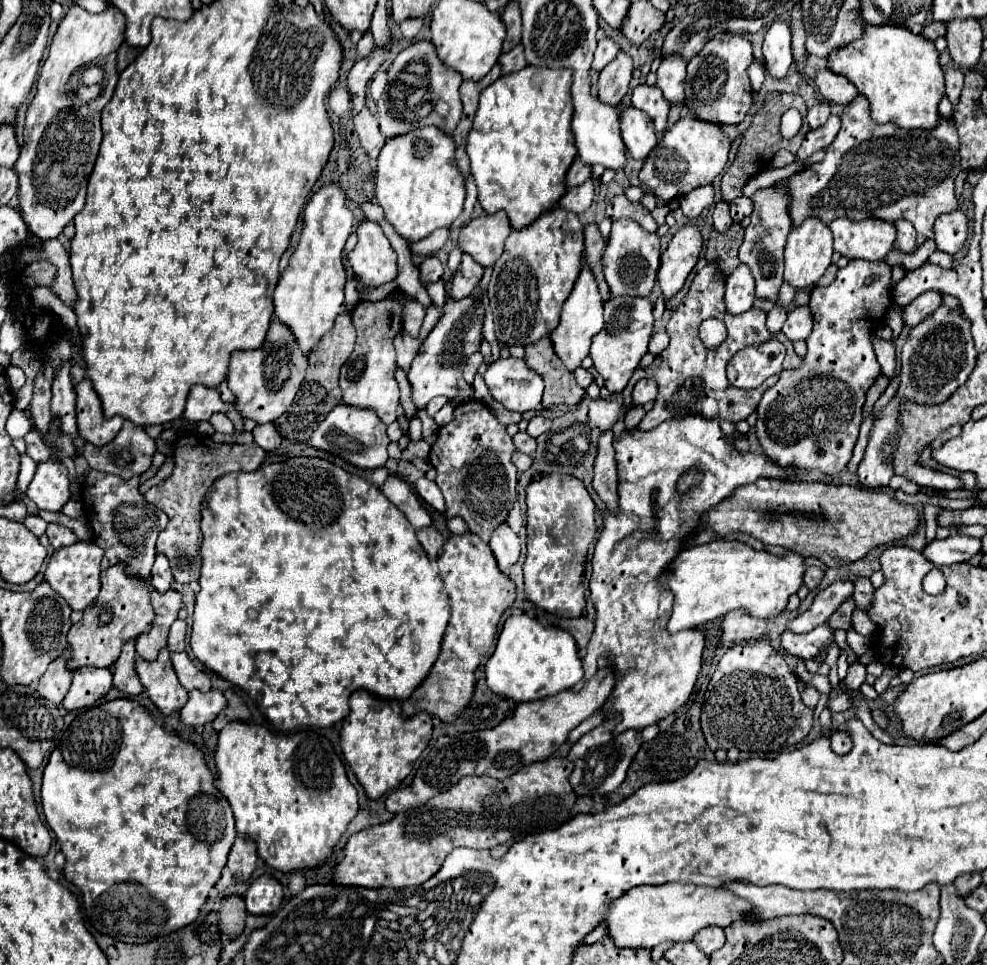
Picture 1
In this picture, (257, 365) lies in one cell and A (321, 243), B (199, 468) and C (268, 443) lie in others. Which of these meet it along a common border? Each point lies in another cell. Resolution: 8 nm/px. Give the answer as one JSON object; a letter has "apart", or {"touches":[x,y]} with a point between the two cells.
{"A":{"touches":[292,335]},"B":"apart","C":{"touches":[265,423]}}

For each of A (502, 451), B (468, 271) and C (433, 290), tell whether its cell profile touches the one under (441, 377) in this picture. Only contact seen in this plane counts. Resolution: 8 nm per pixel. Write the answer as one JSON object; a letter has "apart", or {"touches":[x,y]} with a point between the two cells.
{"A":{"touches":[465,401]},"B":{"touches":[458,299]},"C":{"touches":[444,307]}}

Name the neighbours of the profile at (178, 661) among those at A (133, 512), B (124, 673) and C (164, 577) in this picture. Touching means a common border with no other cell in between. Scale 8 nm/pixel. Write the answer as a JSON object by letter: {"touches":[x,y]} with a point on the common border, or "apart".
{"A":"apart","B":"apart","C":"apart"}

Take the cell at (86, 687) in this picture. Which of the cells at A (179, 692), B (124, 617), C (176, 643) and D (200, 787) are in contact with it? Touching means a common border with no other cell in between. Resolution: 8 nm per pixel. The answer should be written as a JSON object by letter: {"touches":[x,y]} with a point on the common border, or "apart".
{"A":"apart","B":{"touches":[92,665]},"C":"apart","D":{"touches":[89,707]}}

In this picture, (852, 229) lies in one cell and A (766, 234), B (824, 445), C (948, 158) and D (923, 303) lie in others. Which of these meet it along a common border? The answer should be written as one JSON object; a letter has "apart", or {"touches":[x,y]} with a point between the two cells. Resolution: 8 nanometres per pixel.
{"A":"apart","B":{"touches":[865,259]},"C":{"touches":[861,219]},"D":"apart"}

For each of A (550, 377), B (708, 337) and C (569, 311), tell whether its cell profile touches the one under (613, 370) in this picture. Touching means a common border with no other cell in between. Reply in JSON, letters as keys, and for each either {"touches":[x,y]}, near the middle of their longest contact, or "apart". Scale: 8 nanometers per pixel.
{"A":"apart","B":"apart","C":{"touches":[591,340]}}

